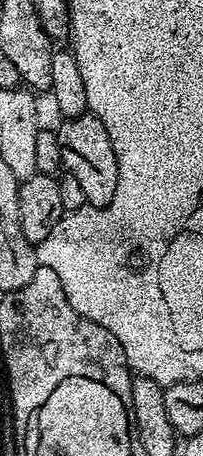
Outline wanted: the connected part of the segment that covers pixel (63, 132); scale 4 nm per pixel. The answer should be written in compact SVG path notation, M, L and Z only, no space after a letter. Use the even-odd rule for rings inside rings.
M86 111L82 116L77 116L71 120L63 119L62 125L56 128L58 141L62 147L62 167L76 182L80 182L84 190L84 198L91 208L105 208L108 202L112 202L112 196L116 194L118 185L118 159L116 150L112 150L112 138L108 138L108 130L104 130L104 122L96 118L90 111Z

